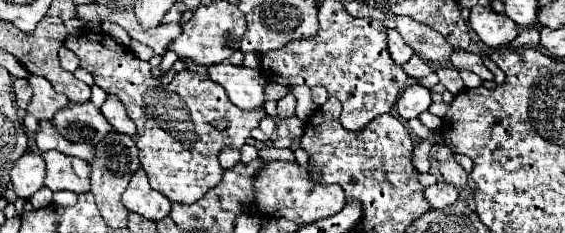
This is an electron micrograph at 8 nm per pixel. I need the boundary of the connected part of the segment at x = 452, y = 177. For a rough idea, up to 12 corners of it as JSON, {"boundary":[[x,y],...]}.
{"boundary":[[442,162],[442,178],[456,188],[466,186],[468,174],[454,162]]}

